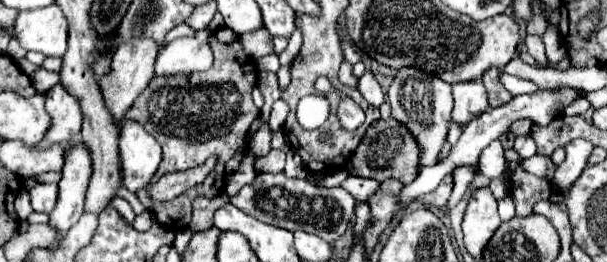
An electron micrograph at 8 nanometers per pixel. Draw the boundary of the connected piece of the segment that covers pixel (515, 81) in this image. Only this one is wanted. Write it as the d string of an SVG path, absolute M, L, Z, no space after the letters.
M501 70L501 74L499 74L499 80L501 80L501 84L505 86L505 90L509 90L513 96L517 96L517 94L529 94L529 92L535 92L535 90L537 90L537 86L535 86L533 82L527 82L527 80L509 76L509 74L503 72L503 70Z

